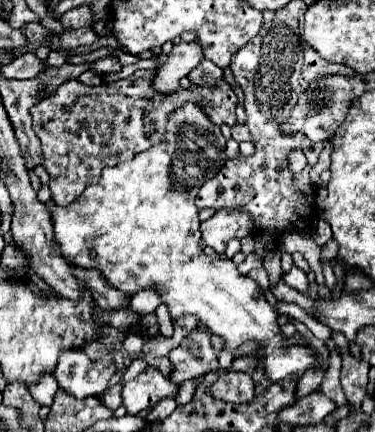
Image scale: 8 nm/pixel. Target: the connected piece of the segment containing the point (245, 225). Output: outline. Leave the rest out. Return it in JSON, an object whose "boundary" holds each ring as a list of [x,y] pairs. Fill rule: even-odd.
{"boundary":[[[216,211],[210,219],[200,223],[200,231],[202,237],[206,237],[208,247],[224,253],[230,239],[242,239],[252,233],[252,219],[248,219],[248,215],[240,215],[240,211]]]}

